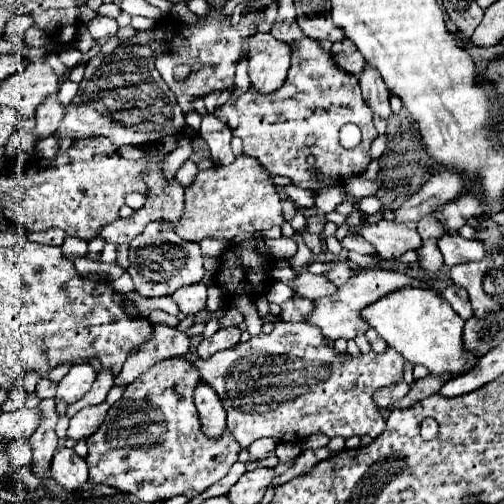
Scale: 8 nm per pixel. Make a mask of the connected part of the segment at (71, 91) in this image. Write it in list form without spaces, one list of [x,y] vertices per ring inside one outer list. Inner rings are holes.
[[[69,78],[63,80],[63,84],[61,84],[61,88],[59,88],[59,94],[57,94],[61,106],[69,106],[71,98],[75,96],[75,90],[77,90],[77,84],[75,84],[75,82],[71,82]]]

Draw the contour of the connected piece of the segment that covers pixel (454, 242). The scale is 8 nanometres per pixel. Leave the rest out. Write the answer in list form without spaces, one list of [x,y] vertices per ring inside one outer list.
[[[445,234],[439,240],[439,250],[441,250],[447,266],[479,262],[487,254],[487,248],[485,248],[483,242],[479,242],[479,240],[465,240],[461,236],[451,236],[451,234]]]

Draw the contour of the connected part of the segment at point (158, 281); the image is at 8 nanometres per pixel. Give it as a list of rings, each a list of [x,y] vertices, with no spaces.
[[[155,220],[145,226],[145,230],[129,244],[129,262],[127,272],[131,274],[135,290],[141,296],[169,296],[179,286],[197,284],[205,276],[199,244],[179,238],[173,224],[167,220]]]

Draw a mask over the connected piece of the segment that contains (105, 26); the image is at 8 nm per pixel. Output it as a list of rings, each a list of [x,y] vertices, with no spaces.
[[[95,16],[89,24],[87,24],[87,30],[91,32],[93,40],[107,40],[109,36],[115,36],[117,34],[117,20],[113,18],[105,18],[105,16]]]

